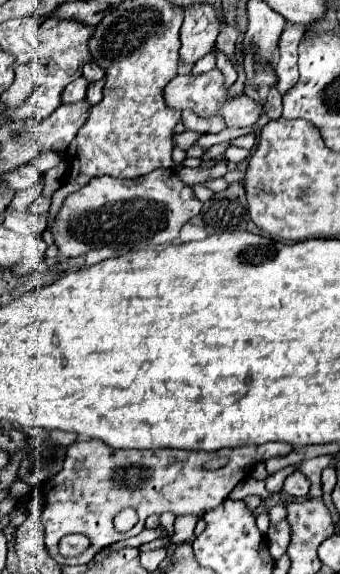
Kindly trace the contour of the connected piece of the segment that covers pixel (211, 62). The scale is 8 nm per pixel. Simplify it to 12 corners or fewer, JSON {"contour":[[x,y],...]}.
{"contour":[[213,49],[207,57],[199,59],[193,73],[205,73],[217,65],[217,51]]}

